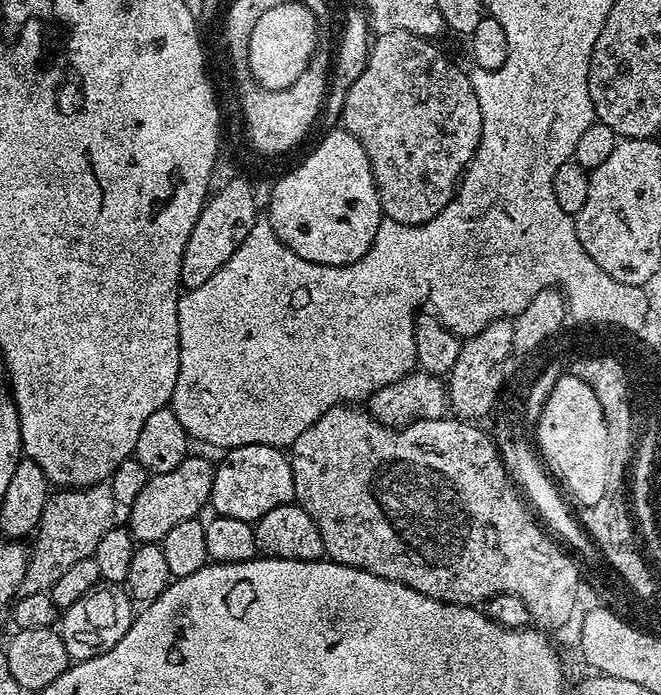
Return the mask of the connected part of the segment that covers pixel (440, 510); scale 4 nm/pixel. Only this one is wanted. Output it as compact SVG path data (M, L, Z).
M337 406L326 410L326 414L318 418L318 422L302 430L302 434L298 434L298 438L290 445L295 503L299 504L302 510L306 510L310 518L314 518L314 526L318 526L318 534L322 534L324 556L333 560L335 564L366 570L378 578L386 578L410 590L418 590L418 594L426 594L426 598L440 600L443 604L480 606L491 596L497 596L503 592L514 594L522 598L531 623L537 629L549 630L548 628L562 627L571 618L572 611L576 608L576 595L580 592L580 572L576 569L575 562L559 548L561 545L541 527L537 517L530 511L525 497L518 491L517 485L505 467L495 439L489 433L488 437L475 423L465 422L459 418L424 420L406 425L404 428L392 428L384 427L372 419L367 411L359 408L359 412L356 408L359 407Z

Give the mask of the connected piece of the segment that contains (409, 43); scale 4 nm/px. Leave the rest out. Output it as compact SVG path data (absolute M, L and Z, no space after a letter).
M390 30L381 32L371 41L368 50L368 61L366 70L358 74L358 82L350 86L350 90L344 99L344 114L342 117L342 127L366 150L366 158L370 162L372 177L376 183L376 193L380 199L380 211L385 217L399 224L425 224L443 210L452 201L452 193L455 192L464 169L467 168L472 156L476 152L476 147L482 134L482 110L478 106L478 98L474 94L471 75L467 71L455 68L438 49L435 48L431 39L410 34L406 30Z

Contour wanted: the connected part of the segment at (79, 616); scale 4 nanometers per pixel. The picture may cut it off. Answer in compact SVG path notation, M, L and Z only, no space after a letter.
M101 583L86 593L74 606L63 609L58 620L58 631L73 661L89 660L98 654L106 654L122 642L122 634L130 630L134 619L134 601L118 584Z

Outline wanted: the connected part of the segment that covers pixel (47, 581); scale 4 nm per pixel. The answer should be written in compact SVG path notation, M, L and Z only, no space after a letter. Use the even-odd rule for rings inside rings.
M107 482L92 484L88 488L65 488L49 495L42 510L42 518L34 533L28 553L26 574L20 583L19 595L38 594L51 590L54 582L70 570L82 558L93 558L98 550L98 542L117 523L118 505Z

